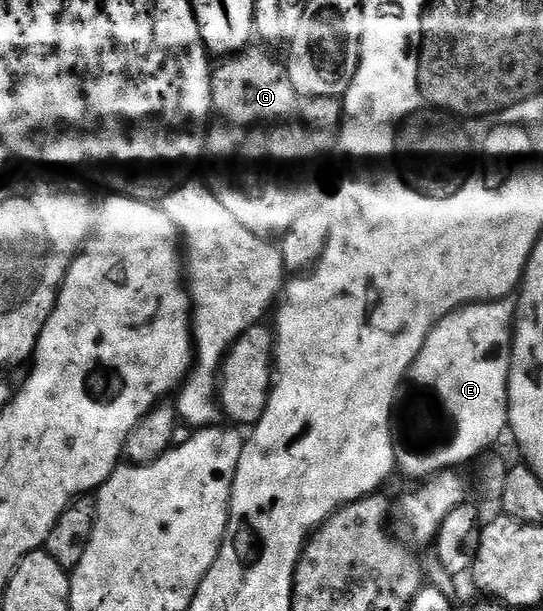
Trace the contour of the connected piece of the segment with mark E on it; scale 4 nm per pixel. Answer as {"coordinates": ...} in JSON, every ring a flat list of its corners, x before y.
{"coordinates":[[514,298,494,299,488,303,469,303,465,307,459,307,453,313,446,315,441,322,429,333,421,353,413,361,413,365,407,370,407,377,403,380,403,385,395,404,395,414,393,416,393,430,395,432,395,465,398,474,408,475,411,481,422,481,430,479,438,471,449,471,462,468,462,463,478,460,502,435,508,430,507,422,507,382,509,381,509,369,511,368,511,345,513,342,513,332,515,330,515,308,517,306]]}

